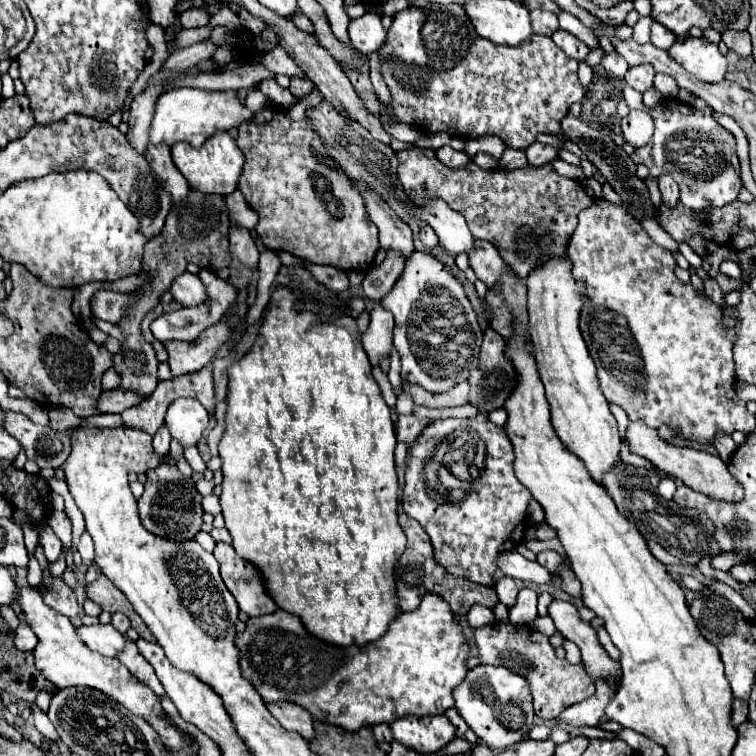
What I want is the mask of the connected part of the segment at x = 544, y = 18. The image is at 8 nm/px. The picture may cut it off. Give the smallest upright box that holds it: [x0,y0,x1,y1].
[530,9,558,37]

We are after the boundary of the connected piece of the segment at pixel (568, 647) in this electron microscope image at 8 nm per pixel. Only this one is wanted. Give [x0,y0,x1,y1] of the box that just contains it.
[562,639,582,665]

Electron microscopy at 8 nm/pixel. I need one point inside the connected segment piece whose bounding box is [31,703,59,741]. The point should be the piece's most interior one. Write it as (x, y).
(43, 724)

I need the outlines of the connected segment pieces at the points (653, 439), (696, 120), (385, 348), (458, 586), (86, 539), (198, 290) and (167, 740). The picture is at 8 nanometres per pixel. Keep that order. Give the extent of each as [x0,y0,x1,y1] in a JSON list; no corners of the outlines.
[[626,421,744,503],[636,101,742,209],[362,307,394,365],[396,515,498,617],[78,531,94,563],[172,273,206,307],[18,587,188,749]]

